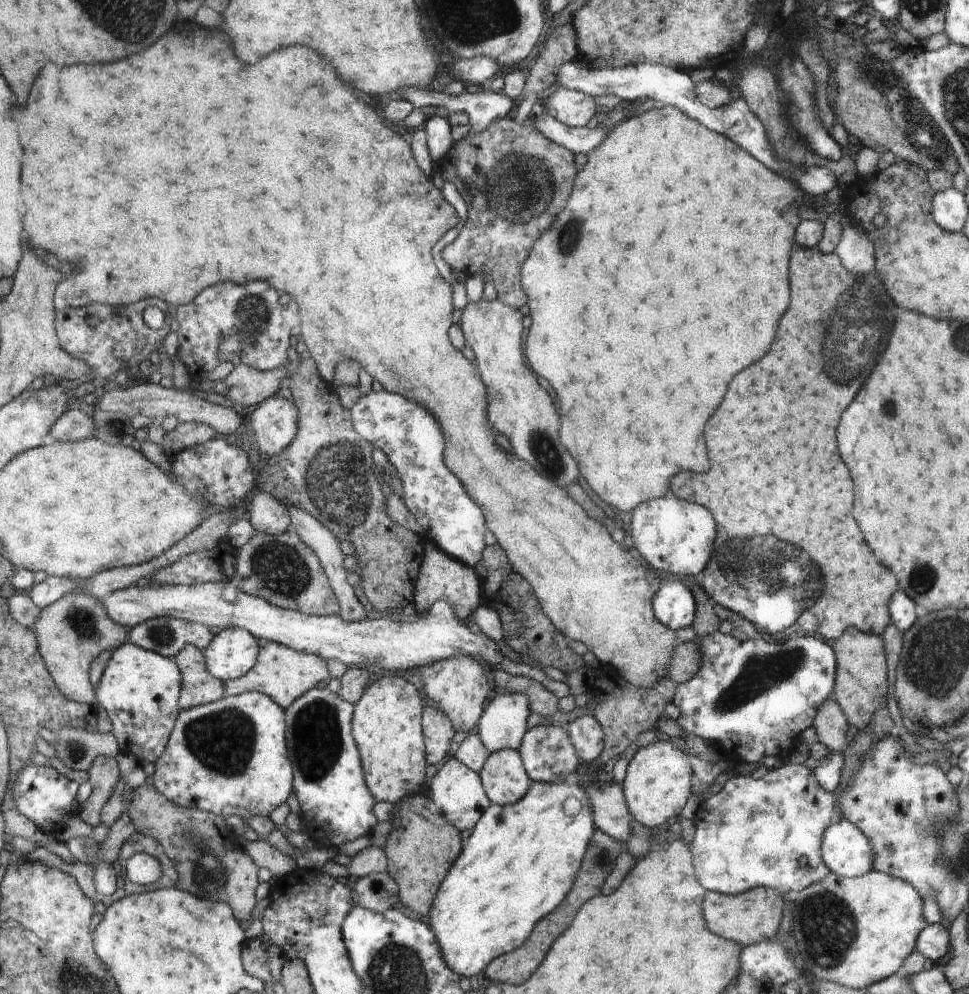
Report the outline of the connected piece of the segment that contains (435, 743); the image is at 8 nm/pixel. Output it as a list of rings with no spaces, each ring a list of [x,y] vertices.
[[[425,708],[425,742],[426,756],[431,765],[438,764],[450,748],[450,740],[454,736],[452,721],[440,708]]]

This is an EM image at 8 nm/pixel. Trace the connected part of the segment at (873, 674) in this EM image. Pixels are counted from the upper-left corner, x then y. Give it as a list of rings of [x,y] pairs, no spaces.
[[[850,627],[836,639],[833,648],[838,662],[838,692],[833,692],[831,699],[842,708],[848,725],[856,726],[860,731],[866,728],[868,722],[872,722],[873,716],[884,706],[884,698],[888,694],[882,640],[873,633]]]

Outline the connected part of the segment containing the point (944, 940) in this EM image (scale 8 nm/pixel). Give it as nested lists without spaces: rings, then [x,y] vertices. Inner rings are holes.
[[[929,924],[921,932],[916,950],[935,962],[944,959],[952,951],[949,928],[945,925]]]

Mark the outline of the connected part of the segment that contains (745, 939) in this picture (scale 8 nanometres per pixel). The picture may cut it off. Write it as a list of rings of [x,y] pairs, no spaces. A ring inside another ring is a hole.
[[[753,888],[738,895],[709,891],[706,894],[706,920],[718,936],[737,941],[742,947],[768,941],[778,930],[778,916],[782,918],[782,898],[772,888]]]

